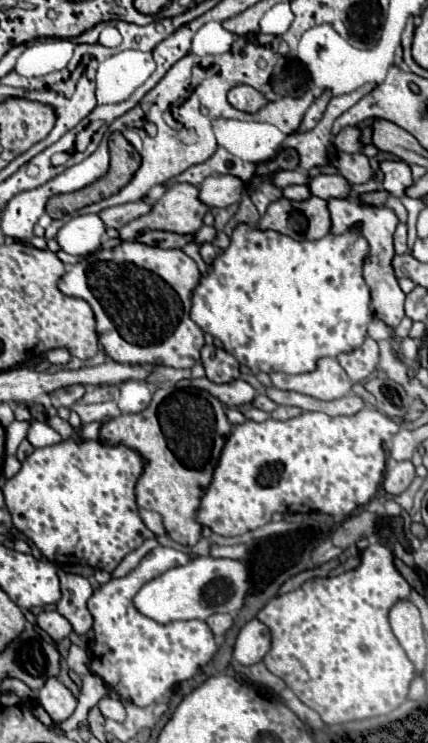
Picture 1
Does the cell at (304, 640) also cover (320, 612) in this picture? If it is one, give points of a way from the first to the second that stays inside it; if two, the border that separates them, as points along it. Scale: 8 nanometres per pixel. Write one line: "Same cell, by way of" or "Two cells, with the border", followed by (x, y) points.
Same cell, by way of (318, 633)

